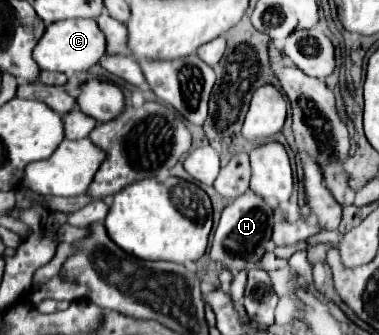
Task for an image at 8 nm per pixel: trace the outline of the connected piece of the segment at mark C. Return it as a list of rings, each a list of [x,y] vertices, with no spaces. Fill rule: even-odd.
[[[74,18],[74,20],[60,20],[46,28],[42,40],[34,48],[34,60],[42,70],[50,72],[84,72],[98,64],[102,54],[106,52],[106,36],[100,30],[98,22],[92,18]]]

